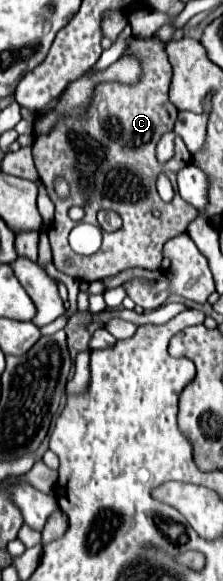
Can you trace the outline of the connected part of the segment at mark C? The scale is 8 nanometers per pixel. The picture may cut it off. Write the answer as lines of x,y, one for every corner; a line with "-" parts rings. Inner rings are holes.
129,36
123,54
139,58
143,70
139,82
101,82
101,86
95,86
89,114
85,114
85,118
65,118
65,122
57,122
49,134
37,134
33,140
33,158
39,178
45,182
55,204
55,218
47,230
53,248
53,264
59,272
85,282
103,280
135,266
159,270
163,244
173,236
183,234
189,222
197,218
197,210
177,194
177,188
171,202
163,202
155,190
159,172
165,172
167,178
175,182
177,172
191,162
191,154
181,138
175,138
175,156
169,162
159,164
155,158
159,138
165,132
171,132
177,120
177,108
169,102
173,72
165,54
165,42
155,36
-
55,178
63,178
69,184
67,198
55,196
-
71,206
81,206
85,210
83,222
95,222
95,212
103,208
115,210
121,216
123,226
117,232
103,232
103,244
95,254
73,254
67,242
67,236
75,226
67,216
-
153,208
161,212
159,218
151,216
-
67,260
71,264
65,264

